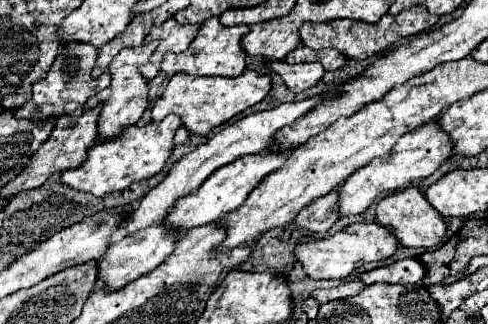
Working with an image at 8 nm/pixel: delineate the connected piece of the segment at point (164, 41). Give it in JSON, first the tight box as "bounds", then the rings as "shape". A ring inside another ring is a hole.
{"bounds":[139,19,200,80],"shape":[[[168,19],[162,25],[153,26],[148,37],[145,38],[145,42],[149,43],[158,39],[159,45],[150,56],[148,66],[144,64],[139,68],[140,73],[147,80],[152,80],[161,70],[160,64],[165,53],[178,54],[184,52],[184,49],[192,43],[198,29],[200,29],[198,25],[180,25],[174,19]]]}

